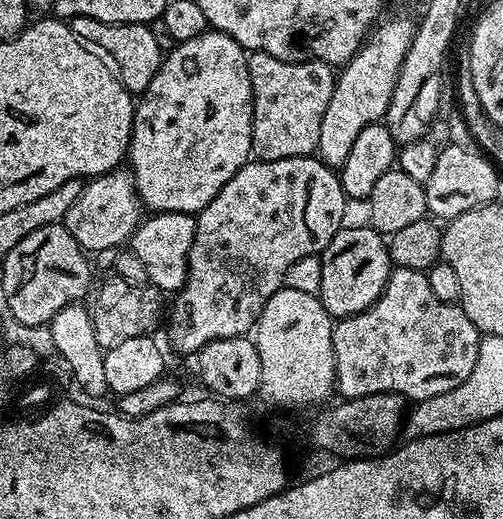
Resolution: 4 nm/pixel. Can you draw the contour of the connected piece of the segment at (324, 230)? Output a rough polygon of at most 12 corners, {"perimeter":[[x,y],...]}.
{"perimeter":[[319,157],[250,160],[195,215],[166,314],[192,356],[247,335],[345,225]]}

